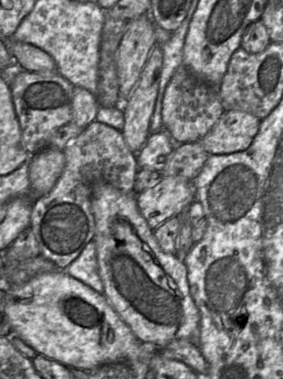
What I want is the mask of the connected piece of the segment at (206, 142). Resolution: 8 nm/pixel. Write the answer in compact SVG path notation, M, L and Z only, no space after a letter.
M225 111L199 142L209 155L244 151L252 144L260 122L259 118L245 111Z

